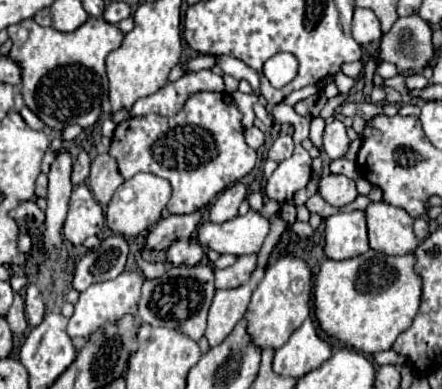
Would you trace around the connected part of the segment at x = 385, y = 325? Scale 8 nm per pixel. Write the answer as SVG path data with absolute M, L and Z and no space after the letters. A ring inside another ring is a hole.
M372 249L346 261L326 259L314 283L314 313L320 329L368 355L390 349L396 337L410 327L420 305L422 283L412 265L412 253L388 257Z

